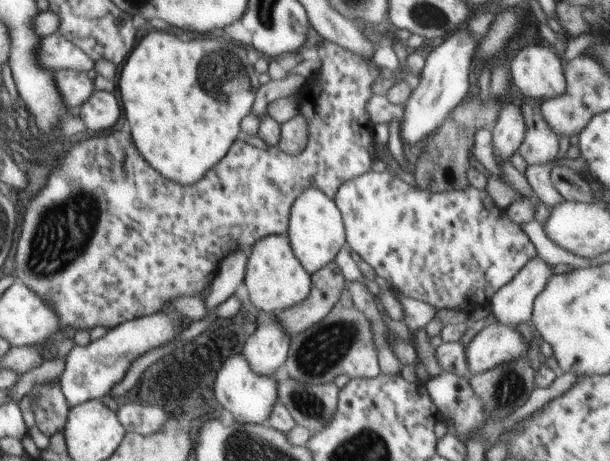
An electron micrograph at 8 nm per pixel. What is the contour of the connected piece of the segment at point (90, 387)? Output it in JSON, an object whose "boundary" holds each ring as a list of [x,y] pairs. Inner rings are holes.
{"boundary":[[[178,311],[158,312],[139,319],[123,322],[108,329],[101,338],[86,346],[74,345],[65,359],[64,371],[59,378],[62,394],[70,407],[108,395],[118,382],[122,382],[128,368],[139,356],[152,348],[162,347],[179,337],[185,328],[185,320]]]}

